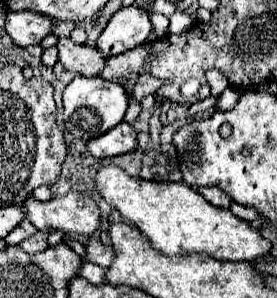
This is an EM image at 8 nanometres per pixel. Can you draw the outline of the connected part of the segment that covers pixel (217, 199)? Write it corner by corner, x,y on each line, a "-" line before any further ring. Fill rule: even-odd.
200,187
198,189
198,193
206,199
206,201
210,201
212,205
216,205
216,207
230,207
230,203
232,203
232,199
222,191
222,189
218,189
218,187

